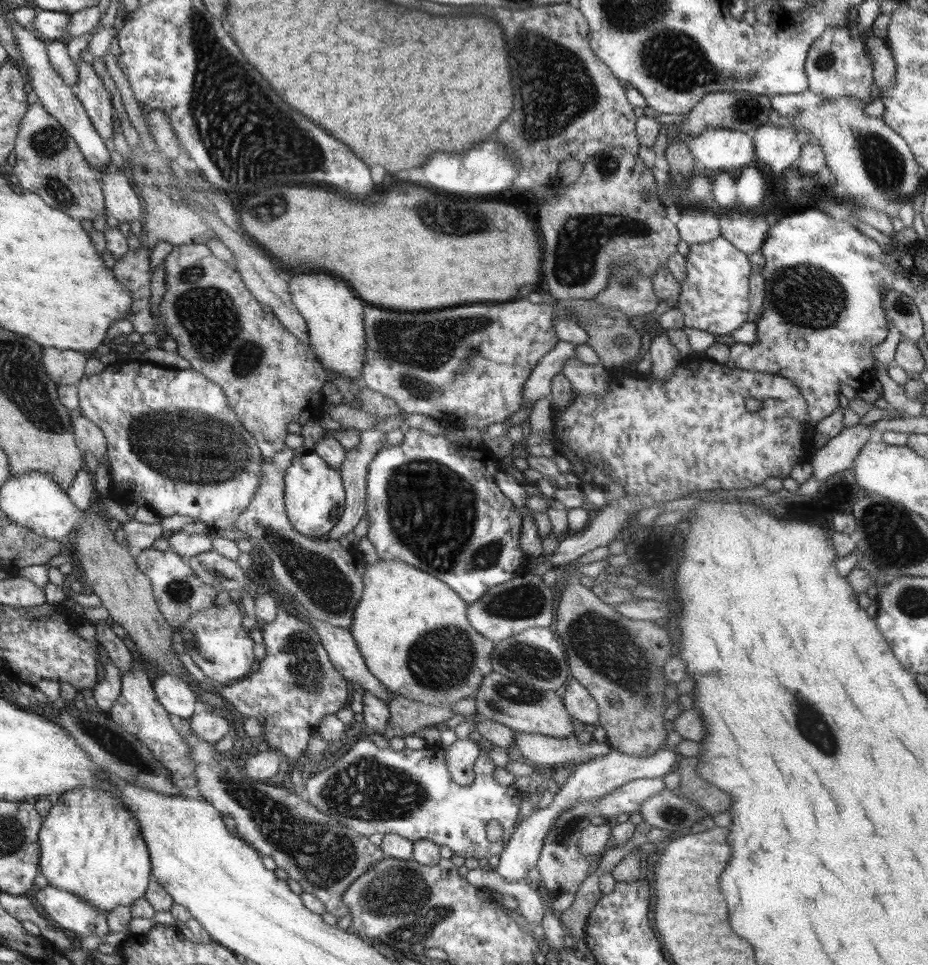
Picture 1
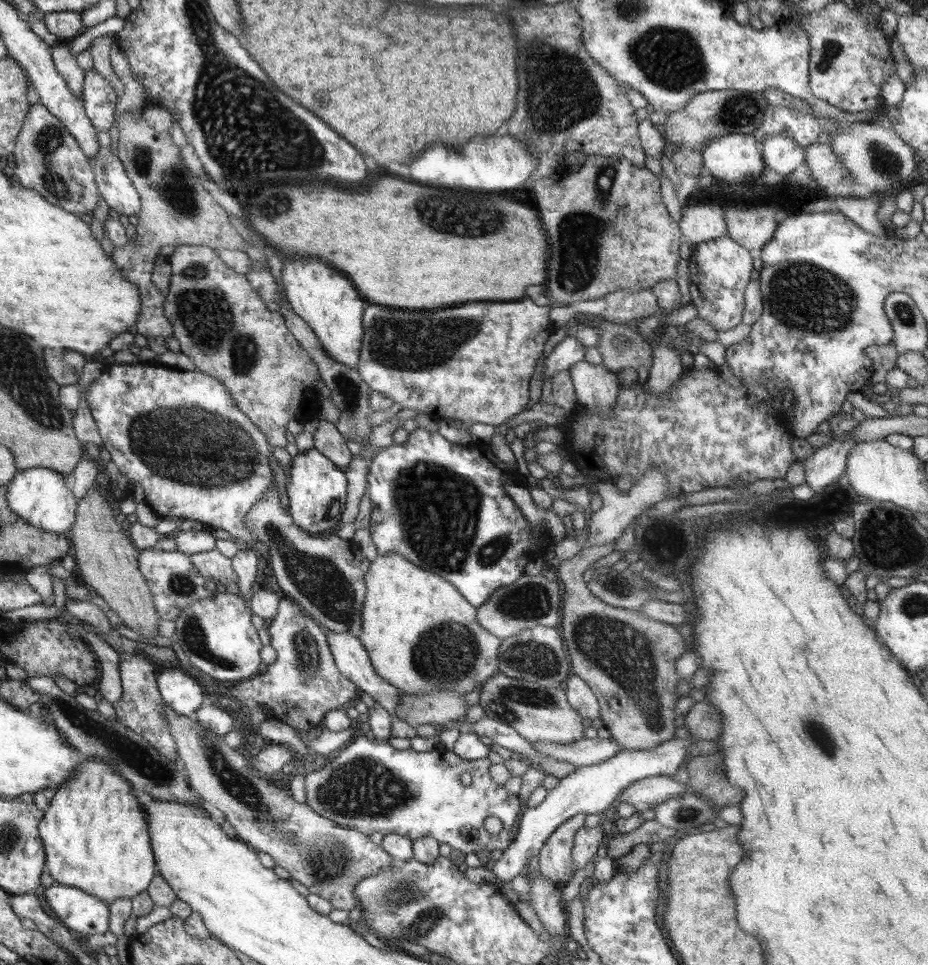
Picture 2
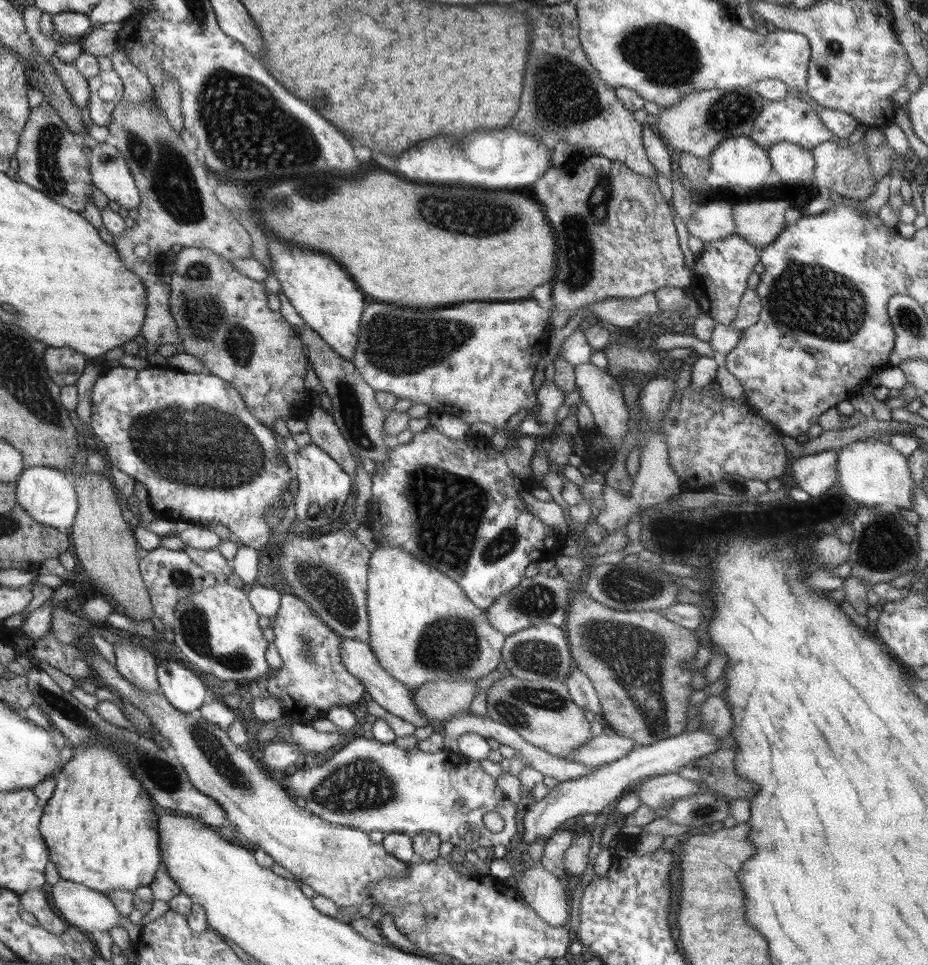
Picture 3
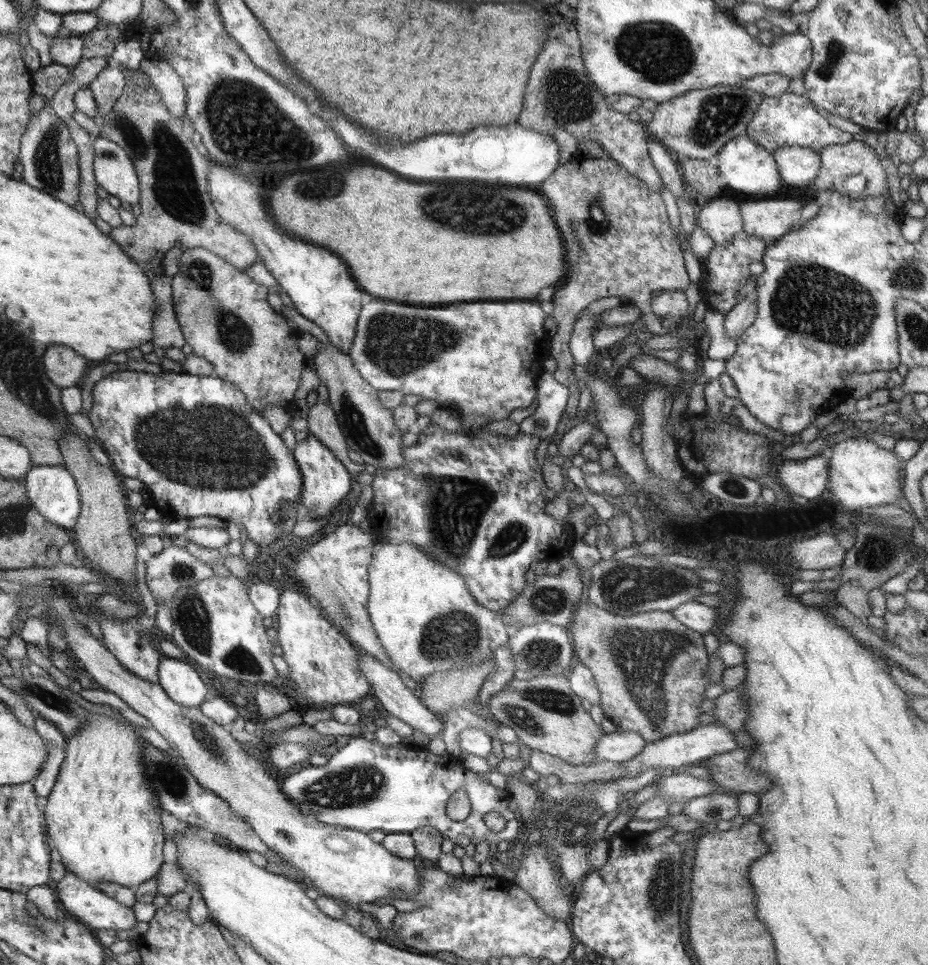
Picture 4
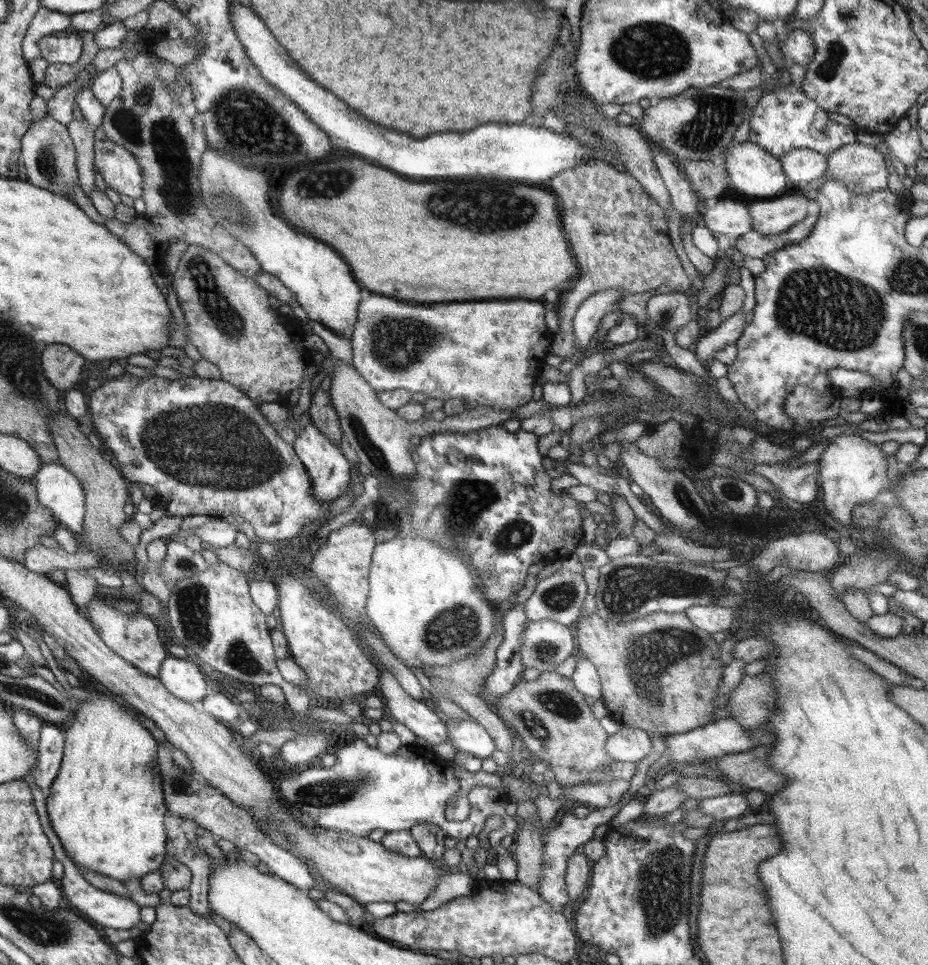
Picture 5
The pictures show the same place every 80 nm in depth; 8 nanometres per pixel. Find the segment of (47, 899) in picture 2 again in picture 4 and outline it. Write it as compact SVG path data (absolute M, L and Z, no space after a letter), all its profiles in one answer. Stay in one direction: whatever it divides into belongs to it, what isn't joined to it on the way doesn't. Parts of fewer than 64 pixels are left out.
M66 872L64 878L56 884L56 898L63 904L69 917L78 918L82 925L97 930L123 930L135 934L135 940L141 931L141 926L137 923L134 911L130 906L122 906L111 896L104 894L98 887L92 886L80 880L73 872Z

